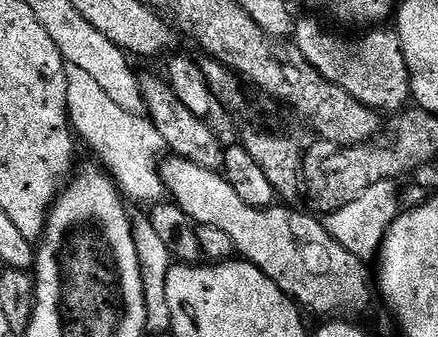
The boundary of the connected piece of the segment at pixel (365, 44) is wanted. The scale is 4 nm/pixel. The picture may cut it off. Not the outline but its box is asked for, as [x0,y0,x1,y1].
[293,17,412,112]

